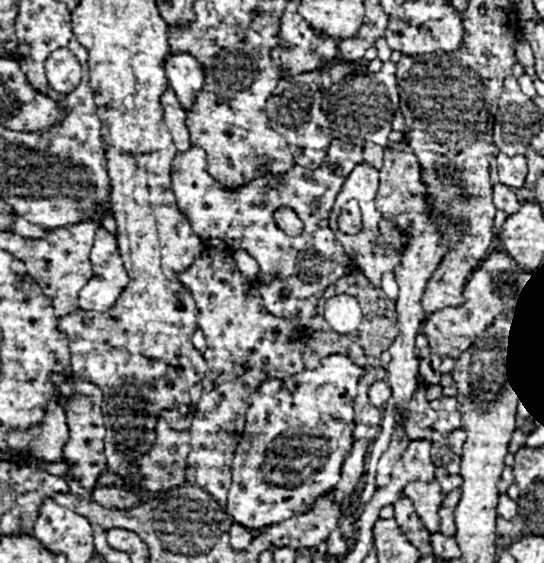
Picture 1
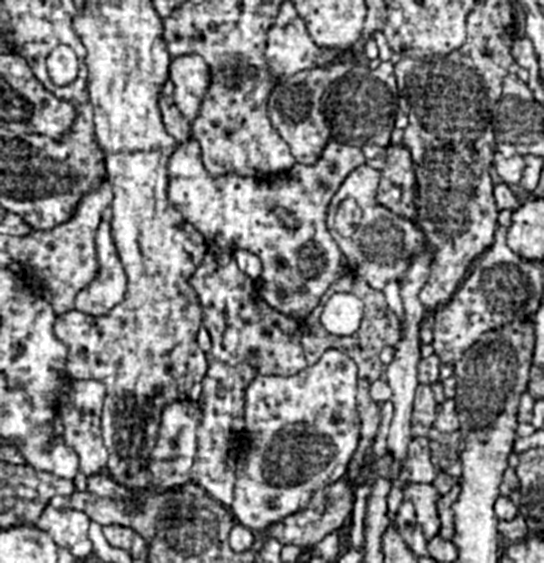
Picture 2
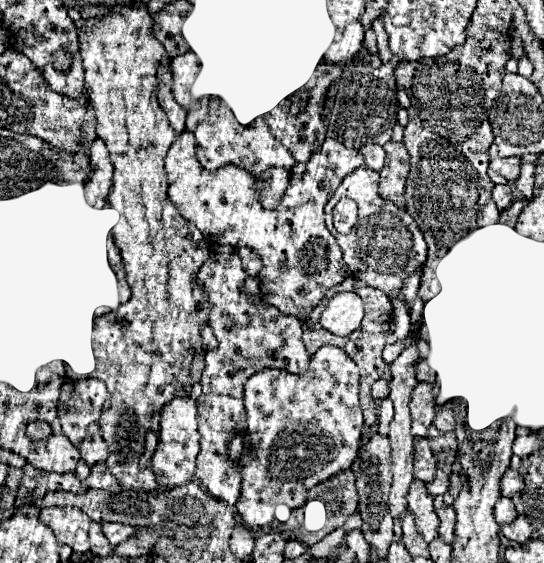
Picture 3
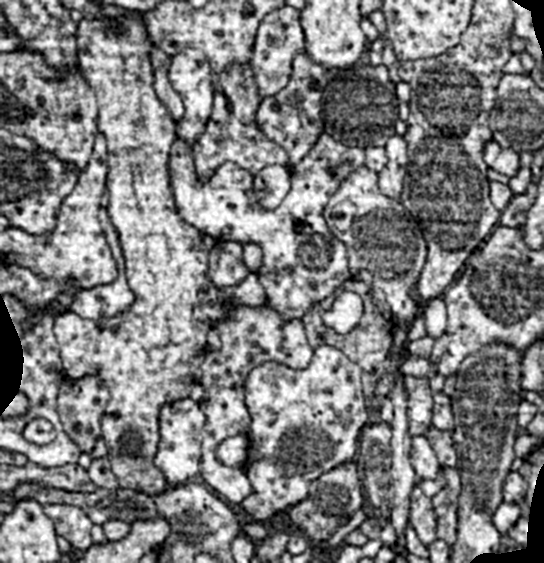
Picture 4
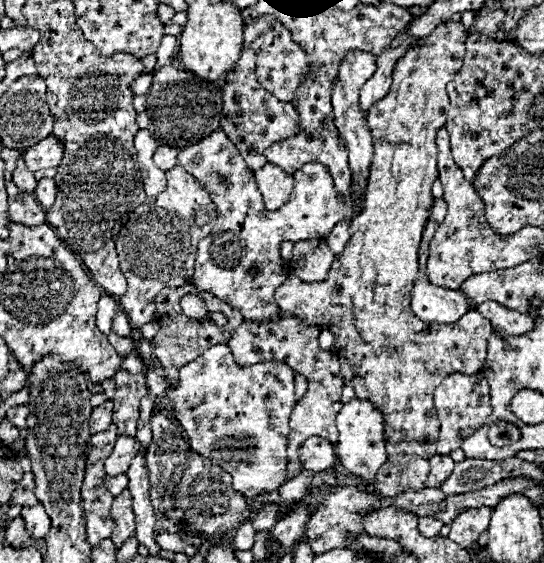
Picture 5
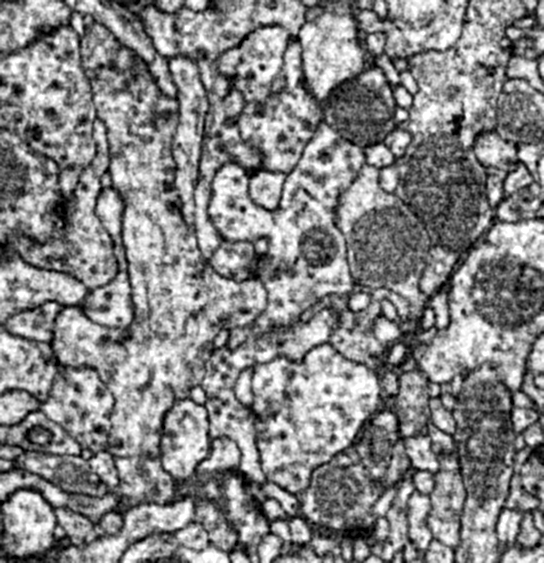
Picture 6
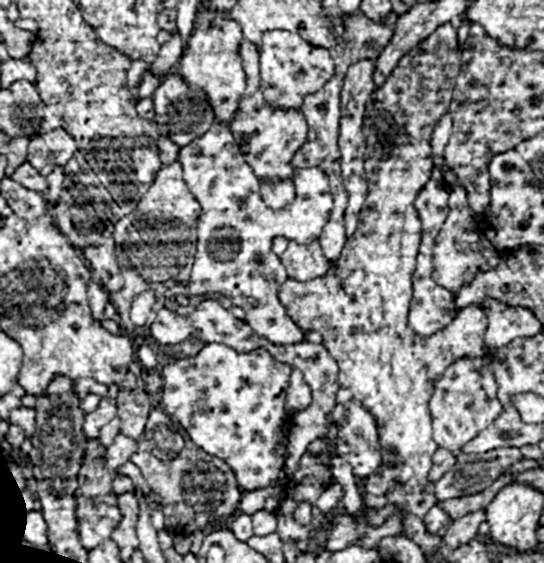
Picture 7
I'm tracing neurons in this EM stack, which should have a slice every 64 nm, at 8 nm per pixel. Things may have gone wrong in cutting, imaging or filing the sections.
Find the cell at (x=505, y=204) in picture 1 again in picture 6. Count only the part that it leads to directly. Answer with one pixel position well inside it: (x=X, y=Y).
(x=495, y=184)

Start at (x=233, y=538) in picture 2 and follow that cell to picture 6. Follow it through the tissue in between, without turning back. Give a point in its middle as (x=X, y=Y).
(x=240, y=560)

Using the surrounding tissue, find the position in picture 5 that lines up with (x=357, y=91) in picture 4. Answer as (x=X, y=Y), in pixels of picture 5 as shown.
(x=186, y=91)

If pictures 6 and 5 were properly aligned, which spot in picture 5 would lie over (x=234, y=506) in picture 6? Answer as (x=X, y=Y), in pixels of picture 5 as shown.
(x=309, y=506)

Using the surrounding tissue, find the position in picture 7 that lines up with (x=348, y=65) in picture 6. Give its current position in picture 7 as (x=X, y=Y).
(x=195, y=65)

